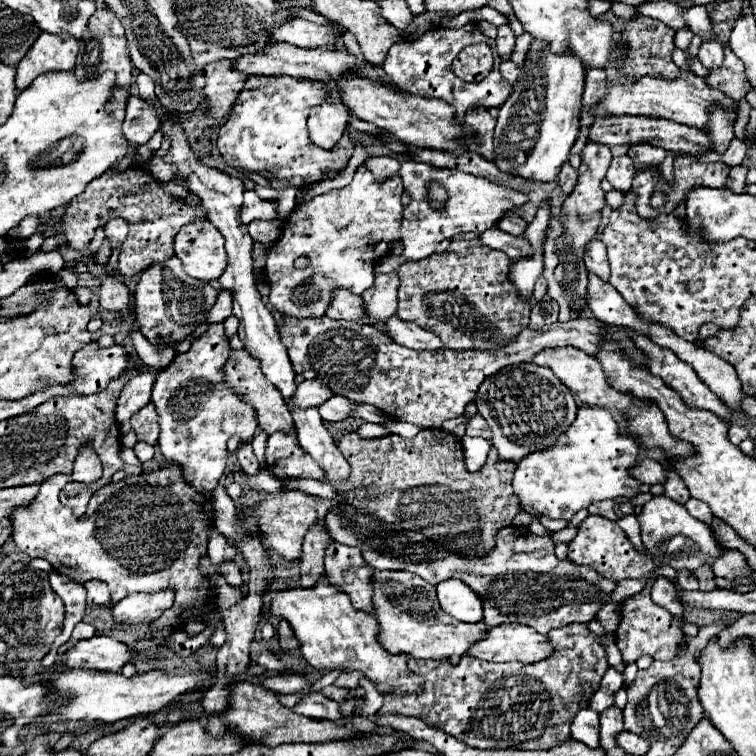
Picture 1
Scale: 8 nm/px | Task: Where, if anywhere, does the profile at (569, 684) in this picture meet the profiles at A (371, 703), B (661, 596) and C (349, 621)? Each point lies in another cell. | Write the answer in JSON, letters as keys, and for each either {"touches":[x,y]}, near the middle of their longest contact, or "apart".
{"A":{"touches":[381,705]},"B":"apart","C":{"touches":[412,673]}}

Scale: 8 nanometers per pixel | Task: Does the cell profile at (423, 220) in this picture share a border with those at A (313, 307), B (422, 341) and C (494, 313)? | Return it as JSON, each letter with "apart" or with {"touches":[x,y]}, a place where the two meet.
{"A":{"touches":[399,224]},"B":"apart","C":{"touches":[465,232]}}

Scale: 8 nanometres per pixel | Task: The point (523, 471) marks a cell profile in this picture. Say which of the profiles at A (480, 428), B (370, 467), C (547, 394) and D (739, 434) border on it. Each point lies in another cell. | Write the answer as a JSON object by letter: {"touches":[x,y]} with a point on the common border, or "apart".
{"A":"apart","B":{"touches":[513,491]},"C":{"touches":[553,443]},"D":"apart"}

